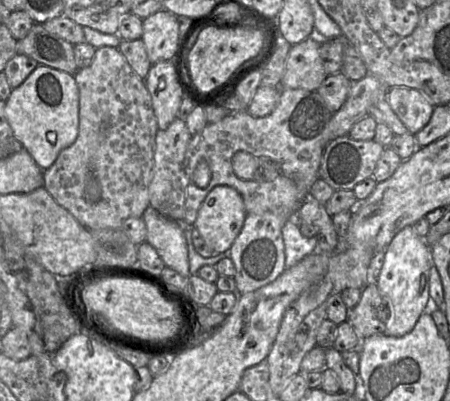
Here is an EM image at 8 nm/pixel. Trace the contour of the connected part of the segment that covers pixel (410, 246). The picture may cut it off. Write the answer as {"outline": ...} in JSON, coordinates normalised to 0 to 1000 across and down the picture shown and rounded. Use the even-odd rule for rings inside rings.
{"outline":[[[916,564],[893,571],[867,603],[856,623],[853,658],[836,706],[853,746],[851,761],[838,773],[840,793],[856,805],[853,835],[893,840],[918,823],[931,791],[953,758],[953,676],[960,663],[958,621],[942,596],[920,579]]]}

